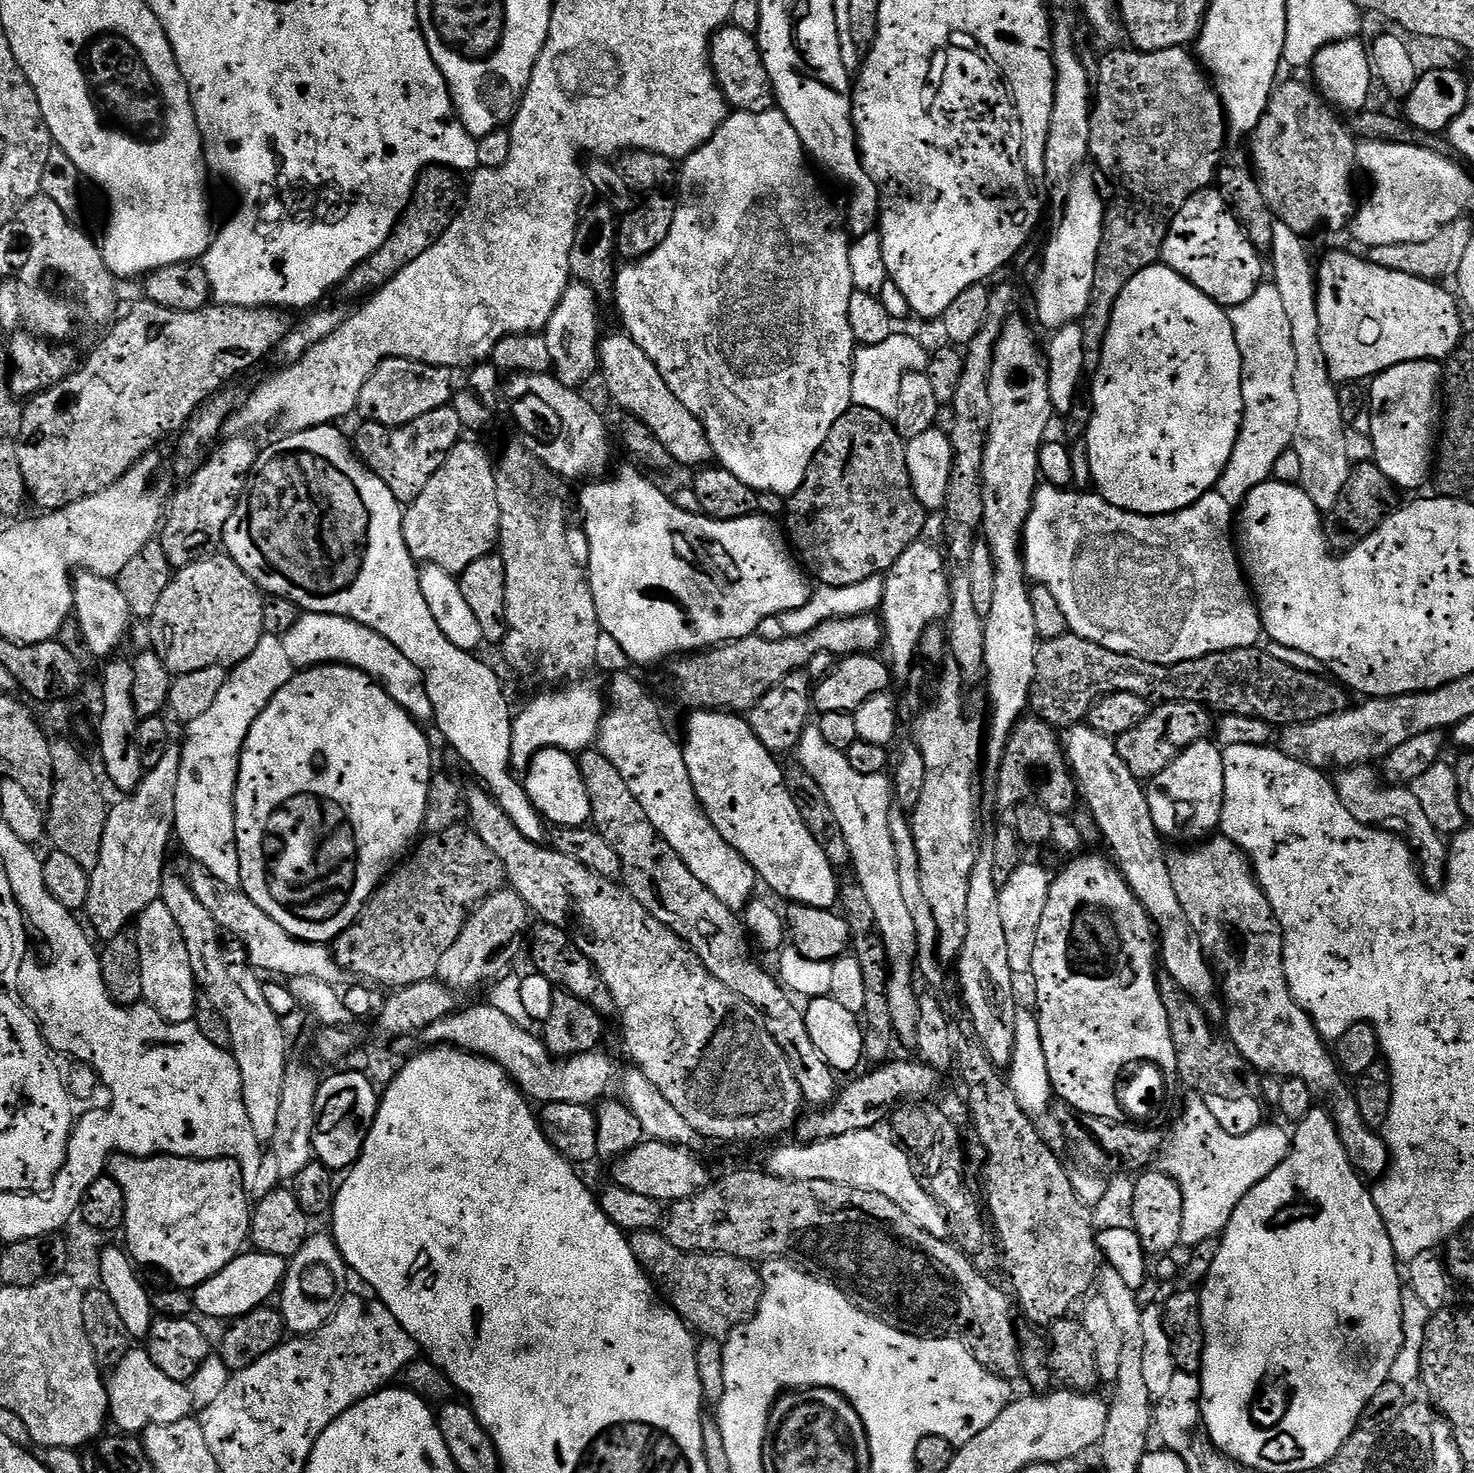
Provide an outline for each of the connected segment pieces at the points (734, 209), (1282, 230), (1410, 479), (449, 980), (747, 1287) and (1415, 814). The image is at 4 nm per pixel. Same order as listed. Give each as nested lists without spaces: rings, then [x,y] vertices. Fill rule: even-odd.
[[[773,110],[762,114],[754,114],[753,112],[733,111],[724,121],[723,126],[701,148],[694,150],[694,154],[690,154],[687,160],[683,161],[678,172],[678,189],[680,188],[678,207],[666,242],[662,242],[662,246],[658,246],[658,250],[654,250],[650,255],[644,256],[640,260],[625,263],[617,271],[614,285],[614,301],[616,300],[616,308],[620,311],[620,320],[624,323],[623,331],[631,336],[632,340],[646,352],[650,361],[657,367],[658,373],[665,379],[667,386],[674,392],[675,398],[682,402],[682,406],[686,406],[686,410],[690,410],[690,414],[694,414],[700,419],[706,434],[710,438],[712,454],[718,461],[719,467],[730,470],[730,474],[734,474],[734,478],[738,478],[738,482],[746,482],[746,486],[750,486],[756,492],[773,492],[785,498],[794,495],[798,486],[802,486],[810,462],[814,462],[822,442],[826,442],[826,434],[830,434],[830,426],[834,426],[834,422],[838,422],[838,418],[842,418],[842,414],[846,414],[849,408],[853,407],[852,359],[855,358],[858,347],[854,338],[854,330],[850,330],[850,298],[854,291],[854,278],[850,278],[850,250],[852,249],[850,233],[846,227],[845,217],[828,201],[828,196],[820,189],[820,184],[816,181],[816,176],[812,173],[811,167],[813,168],[813,165],[805,153],[804,143],[798,138],[794,126],[790,126],[784,112]]]
[[[1276,223],[1270,253],[1270,280],[1282,297],[1284,313],[1290,321],[1290,339],[1294,342],[1294,395],[1298,397],[1298,426],[1294,447],[1302,462],[1299,487],[1303,488],[1319,512],[1327,514],[1336,507],[1348,481],[1348,436],[1344,433],[1346,422],[1338,406],[1338,385],[1326,366],[1326,354],[1322,354],[1316,301],[1318,274],[1314,269],[1314,260],[1312,264],[1308,257],[1304,240],[1305,237],[1290,230],[1290,226]]]
[[[1415,360],[1402,362],[1393,368],[1387,368],[1371,381],[1370,412],[1368,428],[1372,431],[1372,452],[1374,462],[1390,478],[1397,489],[1420,488],[1424,479],[1429,479],[1434,468],[1434,449],[1438,444],[1438,397],[1442,392],[1442,368],[1434,360]]]
[[[505,886],[493,896],[487,896],[485,900],[476,905],[474,911],[469,915],[464,928],[458,934],[454,946],[442,954],[442,962],[438,962],[437,977],[441,984],[445,984],[451,992],[463,994],[463,992],[472,992],[479,984],[487,985],[497,978],[505,975],[509,971],[508,963],[516,956],[516,947],[520,944],[520,935],[525,935],[526,924],[524,928],[524,919],[529,919],[530,913],[526,902],[517,892],[513,892],[511,887]]]
[[[656,1230],[633,1232],[630,1236],[630,1243],[634,1258],[638,1258],[638,1262],[644,1268],[644,1273],[658,1289],[659,1295],[663,1297],[668,1307],[673,1308],[679,1314],[689,1329],[697,1333],[700,1331],[701,1337],[723,1338],[739,1324],[745,1324],[758,1310],[764,1293],[764,1283],[760,1280],[760,1273],[755,1263],[739,1260],[736,1256],[678,1250],[678,1246],[674,1246]]]
[[[1358,764],[1354,768],[1337,771],[1334,791],[1340,795],[1340,800],[1358,818],[1358,822],[1369,824],[1371,828],[1382,828],[1385,832],[1393,832],[1408,843],[1413,857],[1418,865],[1420,877],[1429,888],[1436,890],[1443,885],[1448,875],[1449,845],[1445,837],[1436,829],[1434,822],[1422,811],[1418,798],[1414,798],[1411,787],[1400,784],[1390,784],[1382,779],[1379,771],[1367,764]]]

